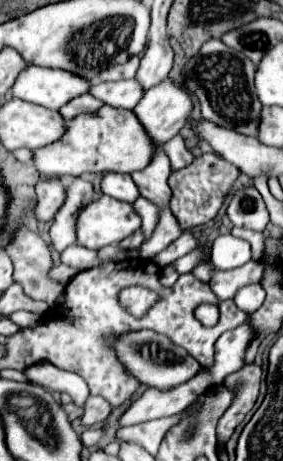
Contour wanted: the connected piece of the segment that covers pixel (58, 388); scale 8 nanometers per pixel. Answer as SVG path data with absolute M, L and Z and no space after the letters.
M38 362L30 368L26 368L24 376L26 376L28 382L40 384L42 388L46 388L50 392L70 394L76 406L84 406L86 398L90 396L88 386L82 378L78 378L76 374L68 374L68 372L52 366L50 362Z

